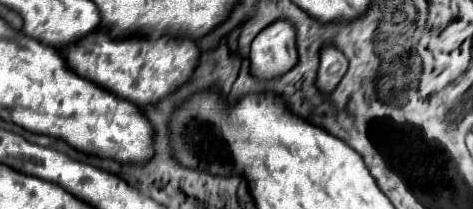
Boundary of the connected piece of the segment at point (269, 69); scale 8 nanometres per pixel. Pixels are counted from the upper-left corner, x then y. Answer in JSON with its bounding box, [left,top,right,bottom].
[251,20,297,80]

